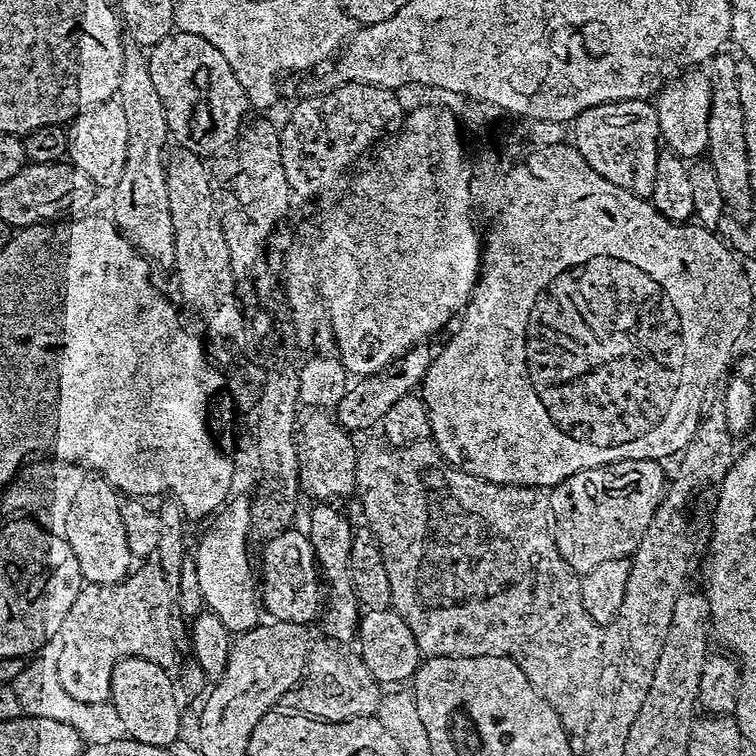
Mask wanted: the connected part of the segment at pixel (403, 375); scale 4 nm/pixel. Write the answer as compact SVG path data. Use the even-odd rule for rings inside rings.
M428 346L411 348L406 354L400 356L392 364L387 364L384 369L374 376L359 377L349 387L345 397L334 409L334 419L349 433L364 432L367 428L379 425L386 418L386 410L394 406L403 396L413 395L423 385L424 376L428 373L428 367L432 364L434 352Z

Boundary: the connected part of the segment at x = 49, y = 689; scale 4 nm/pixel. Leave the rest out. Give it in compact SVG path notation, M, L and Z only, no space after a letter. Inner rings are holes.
M55 659L36 660L25 663L24 669L18 674L14 681L14 687L18 694L18 702L22 702L25 713L38 718L50 718L54 722L62 722L66 726L74 726L74 730L80 732L81 740L92 744L105 744L121 739L125 735L122 726L122 718L118 718L116 709L111 703L87 704L78 702L78 698L70 698L58 682L58 670ZM33 662L33 664L31 664Z

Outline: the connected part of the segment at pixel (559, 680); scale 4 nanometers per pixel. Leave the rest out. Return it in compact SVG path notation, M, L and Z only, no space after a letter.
M431 439L419 440L401 448L394 448L387 442L372 444L361 451L356 458L356 492L360 496L360 508L364 511L367 531L376 539L386 566L388 585L392 595L392 608L401 616L414 634L414 640L425 657L453 656L454 658L478 658L479 656L505 656L510 658L530 678L530 686L538 690L558 714L558 718L569 730L583 729L588 723L588 713L594 706L598 690L598 678L602 674L602 650L604 649L604 628L586 614L582 606L580 576L558 554L556 534L552 526L550 495L542 488L527 488L517 484L495 484L486 482L474 474L459 472L447 464L444 456Z

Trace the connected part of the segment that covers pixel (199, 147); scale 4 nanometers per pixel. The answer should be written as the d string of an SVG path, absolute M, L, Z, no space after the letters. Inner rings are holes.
M176 30L147 49L146 55L150 82L162 98L171 139L202 158L215 157L235 145L250 105L242 82L234 78L234 70L222 53L206 38Z

